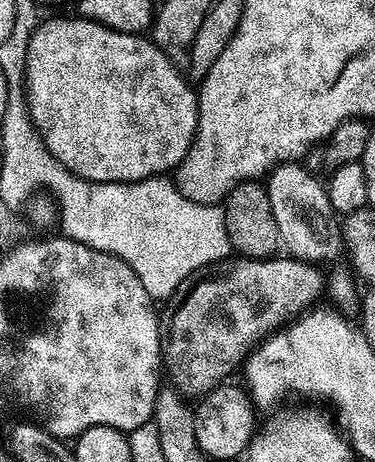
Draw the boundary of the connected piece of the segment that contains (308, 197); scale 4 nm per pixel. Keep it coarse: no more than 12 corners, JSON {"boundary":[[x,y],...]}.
{"boundary":[[298,161],[265,185],[282,249],[324,264],[341,244],[327,187]]}

